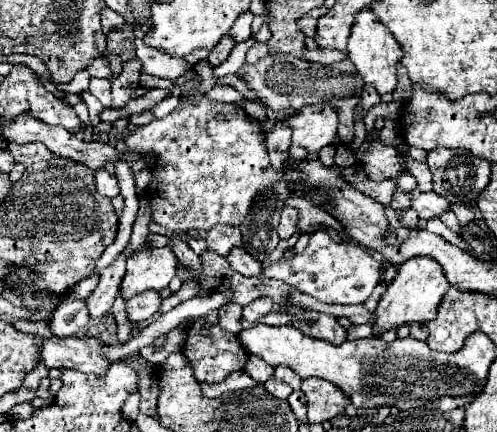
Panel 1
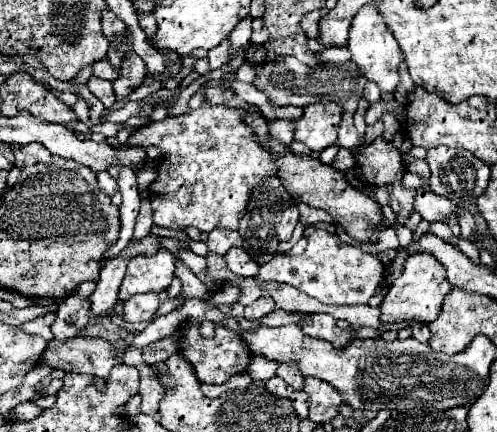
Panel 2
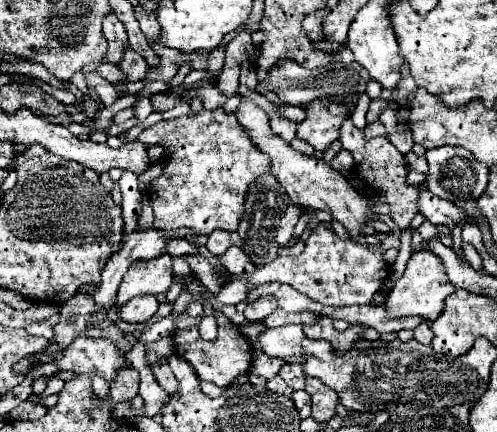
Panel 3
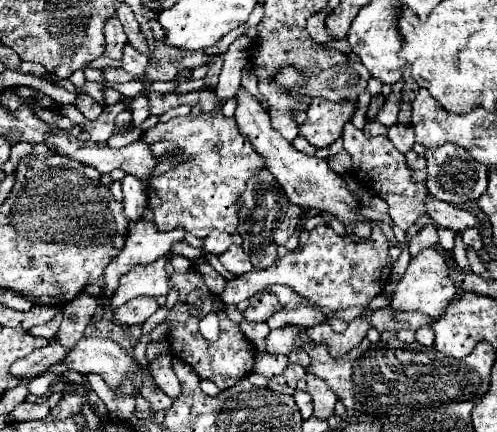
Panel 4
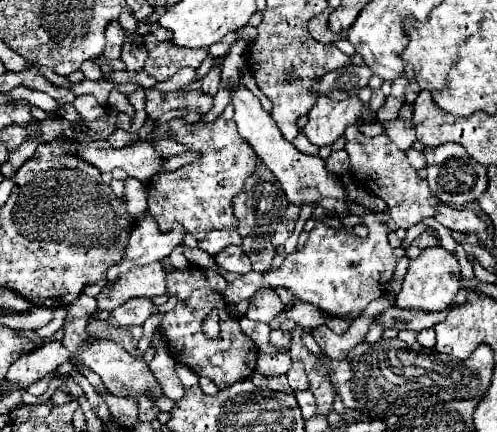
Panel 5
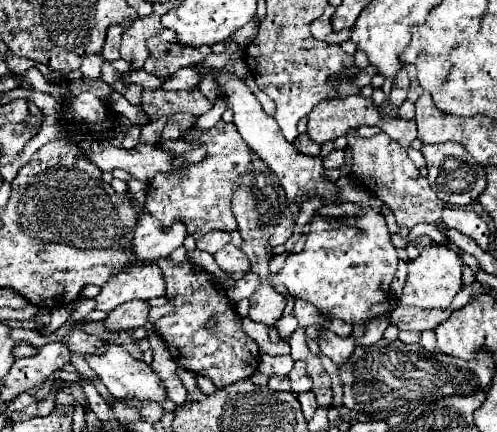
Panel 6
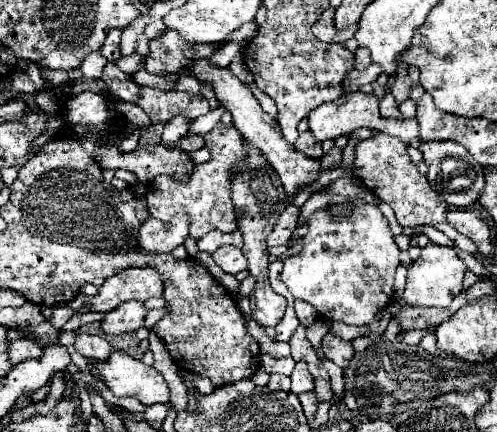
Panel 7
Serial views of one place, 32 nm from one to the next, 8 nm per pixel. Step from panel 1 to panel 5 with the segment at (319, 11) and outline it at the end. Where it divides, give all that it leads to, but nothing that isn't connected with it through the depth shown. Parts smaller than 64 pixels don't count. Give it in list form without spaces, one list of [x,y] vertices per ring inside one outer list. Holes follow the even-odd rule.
[[[328,6],[320,16],[316,16],[316,18],[310,20],[308,30],[310,30],[310,34],[312,34],[314,40],[326,44],[326,42],[338,42],[338,40],[344,40],[344,38],[346,38],[346,32],[342,32],[342,34],[330,32],[330,28],[328,28],[328,16],[330,16],[332,12],[334,12],[334,8]]]

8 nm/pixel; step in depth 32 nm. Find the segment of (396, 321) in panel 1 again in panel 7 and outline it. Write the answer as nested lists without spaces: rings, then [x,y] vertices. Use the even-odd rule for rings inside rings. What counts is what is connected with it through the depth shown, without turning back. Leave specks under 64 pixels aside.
[[[428,242],[420,254],[418,260],[412,262],[408,268],[408,284],[404,292],[404,300],[410,306],[438,306],[438,308],[448,308],[454,296],[462,292],[462,280],[464,274],[468,272],[468,266],[458,258],[454,248],[446,246],[436,246],[434,242]]]

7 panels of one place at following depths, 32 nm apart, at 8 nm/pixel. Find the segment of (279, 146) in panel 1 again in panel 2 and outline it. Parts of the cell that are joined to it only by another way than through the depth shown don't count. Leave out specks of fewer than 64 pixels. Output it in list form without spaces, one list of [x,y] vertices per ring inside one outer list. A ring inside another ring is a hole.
[[[272,120],[270,136],[284,142],[284,144],[290,144],[294,140],[294,122],[290,122],[290,120]]]

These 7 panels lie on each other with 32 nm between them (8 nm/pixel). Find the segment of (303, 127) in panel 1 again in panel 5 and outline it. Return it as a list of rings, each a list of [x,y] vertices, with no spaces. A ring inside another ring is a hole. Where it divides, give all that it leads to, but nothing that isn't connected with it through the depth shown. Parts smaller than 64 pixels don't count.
[[[318,98],[314,108],[308,112],[308,124],[302,134],[312,144],[326,146],[344,136],[346,126],[354,126],[356,122],[378,122],[376,112],[370,110],[370,106],[364,104],[360,98],[346,98],[342,102]]]

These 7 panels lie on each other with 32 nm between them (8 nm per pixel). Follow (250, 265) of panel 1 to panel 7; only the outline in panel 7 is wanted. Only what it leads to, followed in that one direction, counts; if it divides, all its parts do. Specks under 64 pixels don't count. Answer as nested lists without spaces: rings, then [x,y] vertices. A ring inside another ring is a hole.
[[[236,246],[218,248],[216,252],[212,252],[212,258],[226,274],[238,274],[238,272],[246,270],[246,266],[248,266],[242,250],[236,248]]]

